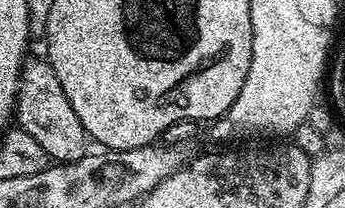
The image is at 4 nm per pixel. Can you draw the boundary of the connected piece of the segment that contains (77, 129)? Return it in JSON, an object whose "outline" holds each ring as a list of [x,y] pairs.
{"outline":[[[31,59],[25,63],[21,72],[20,95],[17,96],[16,122],[46,150],[49,159],[57,163],[78,161],[87,153],[87,132],[79,121],[78,114],[74,113],[70,100],[66,98],[52,65],[45,59]]]}

